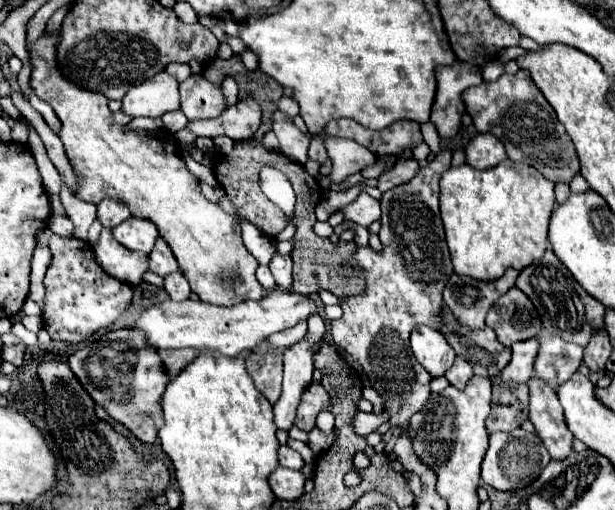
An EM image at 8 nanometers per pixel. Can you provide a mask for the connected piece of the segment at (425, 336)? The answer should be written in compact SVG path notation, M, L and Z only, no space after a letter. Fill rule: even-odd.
M417 325L411 331L411 349L431 377L441 377L457 357L445 337L427 325Z

